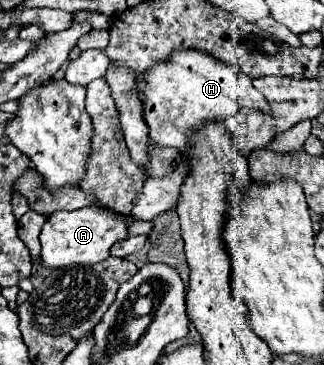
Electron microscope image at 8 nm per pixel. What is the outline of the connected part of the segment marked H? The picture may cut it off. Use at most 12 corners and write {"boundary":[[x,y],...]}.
{"boundary":[[174,50],[144,74],[156,146],[182,154],[206,120],[268,112],[236,66]]}

